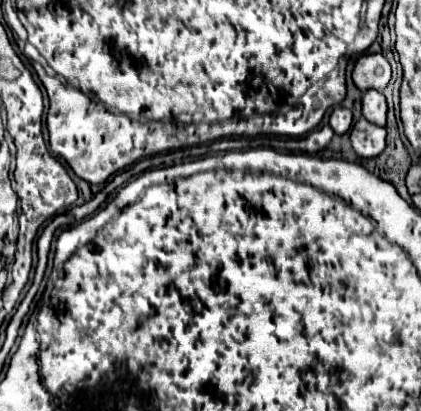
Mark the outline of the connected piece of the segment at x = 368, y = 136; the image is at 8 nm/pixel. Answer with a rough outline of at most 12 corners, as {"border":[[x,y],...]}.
{"border":[[360,118],[350,132],[362,158],[378,156],[386,146],[386,128]]}

